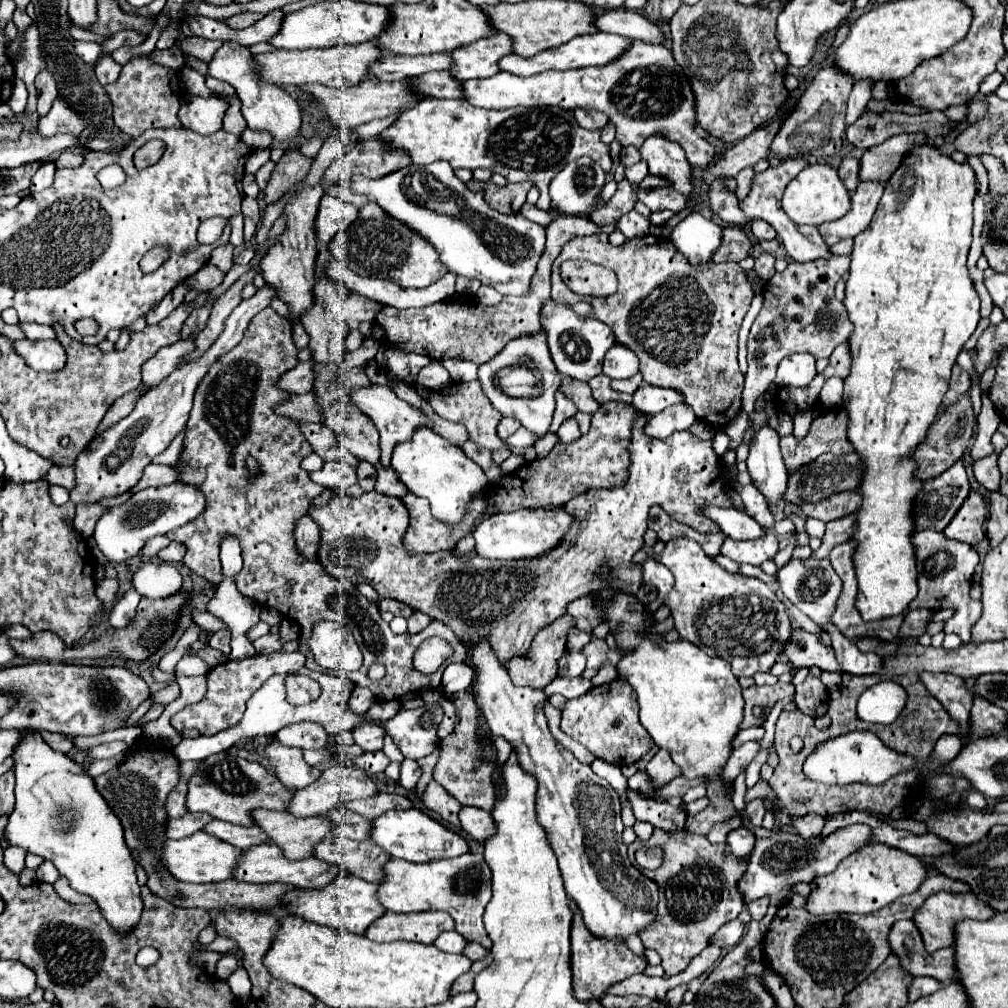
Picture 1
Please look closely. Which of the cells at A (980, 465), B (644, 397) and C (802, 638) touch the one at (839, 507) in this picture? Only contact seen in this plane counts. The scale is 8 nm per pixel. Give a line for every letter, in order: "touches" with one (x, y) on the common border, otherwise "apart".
A: apart
B: apart
C: apart

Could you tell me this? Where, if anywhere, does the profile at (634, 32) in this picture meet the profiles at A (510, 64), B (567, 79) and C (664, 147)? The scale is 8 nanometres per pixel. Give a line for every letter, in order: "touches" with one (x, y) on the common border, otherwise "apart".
A: touches (615, 34)
B: touches (646, 41)
C: apart

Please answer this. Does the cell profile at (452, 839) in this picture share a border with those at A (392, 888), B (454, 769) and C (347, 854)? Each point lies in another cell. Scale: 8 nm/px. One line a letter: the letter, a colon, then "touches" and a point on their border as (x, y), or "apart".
A: touches (428, 861)
B: apart
C: touches (381, 847)

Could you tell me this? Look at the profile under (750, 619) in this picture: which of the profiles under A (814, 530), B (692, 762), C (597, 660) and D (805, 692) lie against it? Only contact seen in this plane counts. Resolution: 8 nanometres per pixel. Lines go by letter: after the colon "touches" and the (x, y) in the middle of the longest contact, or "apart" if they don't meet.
A: apart
B: touches (710, 655)
C: apart
D: apart

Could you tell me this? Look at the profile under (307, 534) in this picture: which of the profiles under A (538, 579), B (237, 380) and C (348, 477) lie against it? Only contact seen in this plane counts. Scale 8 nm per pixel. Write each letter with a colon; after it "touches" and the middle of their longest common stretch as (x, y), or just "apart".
A: touches (320, 533)
B: touches (294, 541)
C: apart

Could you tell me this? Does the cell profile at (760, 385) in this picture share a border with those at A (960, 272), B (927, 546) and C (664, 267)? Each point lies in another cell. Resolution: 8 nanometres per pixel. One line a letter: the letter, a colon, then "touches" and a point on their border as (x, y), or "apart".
A: touches (849, 320)
B: apart
C: touches (742, 392)

